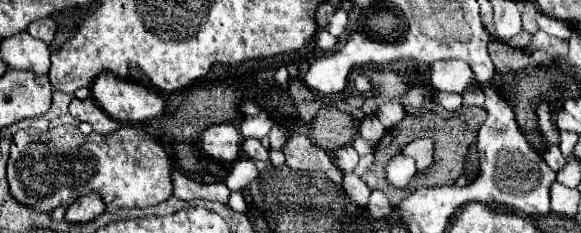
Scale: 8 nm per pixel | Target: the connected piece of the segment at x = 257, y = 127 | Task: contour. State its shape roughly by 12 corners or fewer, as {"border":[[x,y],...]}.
{"border":[[245,116],[241,122],[243,138],[263,138],[271,118]]}

